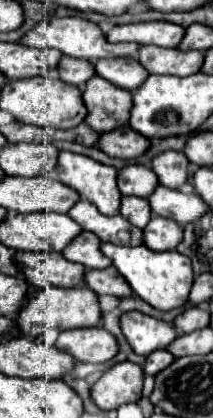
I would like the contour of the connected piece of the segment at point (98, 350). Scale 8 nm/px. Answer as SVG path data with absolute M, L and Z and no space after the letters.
M71 329L59 335L57 349L69 353L75 361L105 363L117 353L117 341L105 329Z

